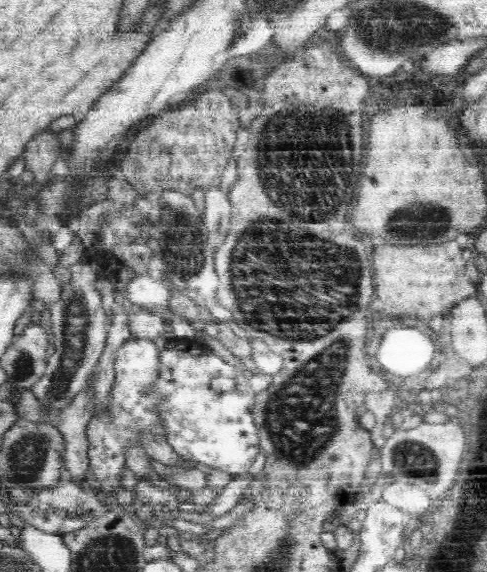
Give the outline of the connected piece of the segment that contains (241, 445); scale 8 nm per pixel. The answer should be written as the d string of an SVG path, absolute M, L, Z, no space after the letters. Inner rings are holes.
M175 340L160 351L161 375L152 385L160 401L160 421L168 433L166 441L185 460L209 465L231 476L249 472L260 449L252 416L256 393L249 384L249 374L225 363L208 347ZM215 378L233 379L233 389L213 390L211 381Z

